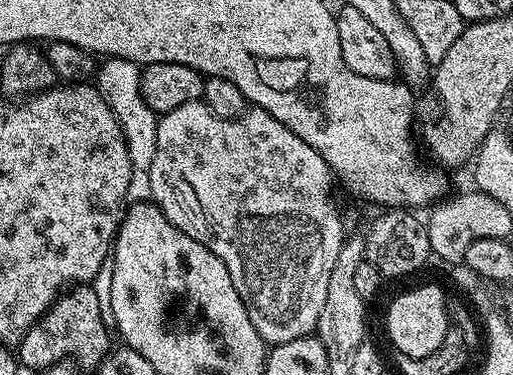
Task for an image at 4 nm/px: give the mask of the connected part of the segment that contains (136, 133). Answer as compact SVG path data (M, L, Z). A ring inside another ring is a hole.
M109 56L105 58L96 71L96 86L112 109L117 123L121 127L129 153L130 183L127 202L143 202L151 198L149 169L156 149L156 129L158 128L157 112L148 108L139 89L141 68L127 59Z

